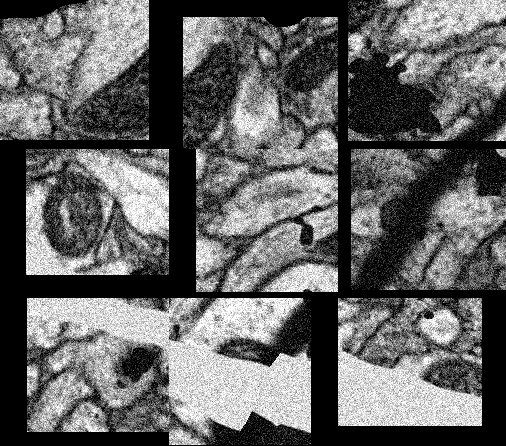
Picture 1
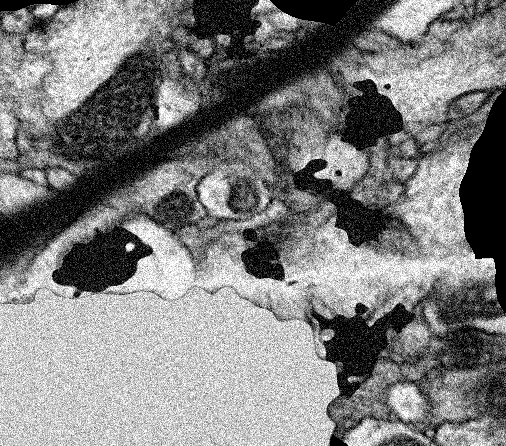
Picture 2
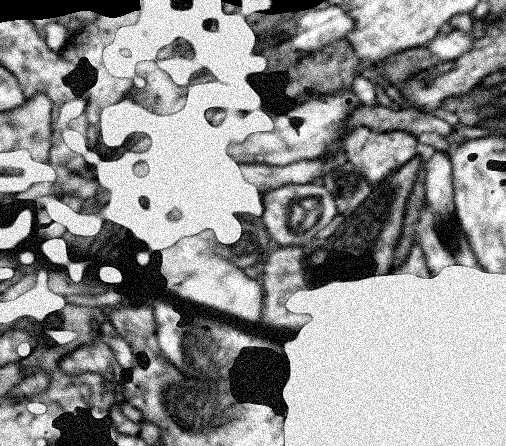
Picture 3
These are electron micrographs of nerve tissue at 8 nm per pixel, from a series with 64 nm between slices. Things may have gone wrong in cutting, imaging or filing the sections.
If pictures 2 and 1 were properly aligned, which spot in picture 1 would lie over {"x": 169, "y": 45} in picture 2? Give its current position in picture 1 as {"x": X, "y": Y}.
{"x": 249, "y": 38}

